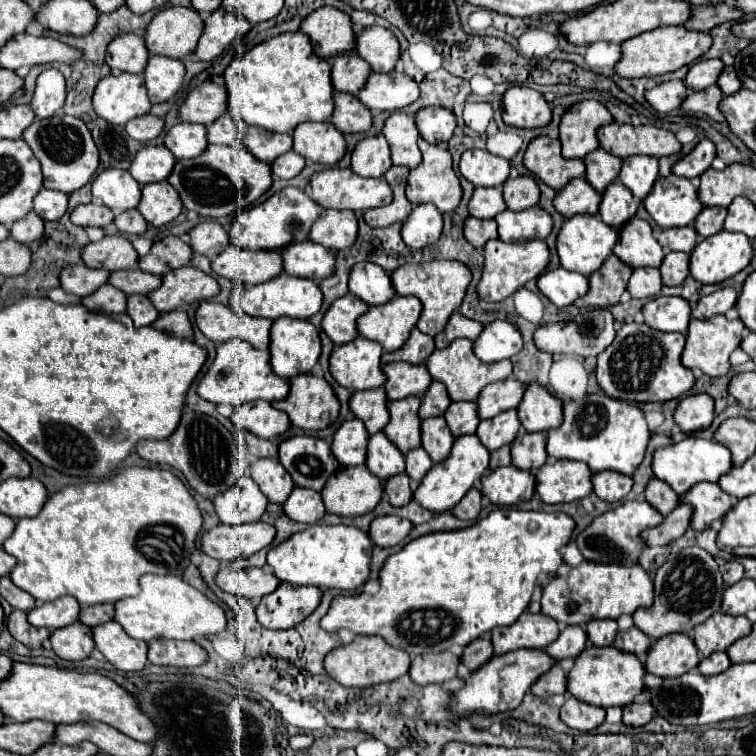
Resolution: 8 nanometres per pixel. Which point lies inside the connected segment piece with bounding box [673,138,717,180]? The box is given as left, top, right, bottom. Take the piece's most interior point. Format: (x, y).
(695, 163)

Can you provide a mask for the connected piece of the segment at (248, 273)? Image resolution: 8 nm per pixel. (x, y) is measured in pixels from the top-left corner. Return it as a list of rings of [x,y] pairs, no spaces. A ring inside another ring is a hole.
[[[229,244],[211,264],[213,272],[243,284],[269,282],[283,272],[283,258],[277,250],[243,250]]]

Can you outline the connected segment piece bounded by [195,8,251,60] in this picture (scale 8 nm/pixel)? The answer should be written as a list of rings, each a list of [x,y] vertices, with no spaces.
[[[219,8],[217,12],[211,12],[205,18],[205,32],[199,38],[195,54],[199,56],[199,60],[213,60],[235,38],[239,38],[241,34],[247,34],[249,30],[251,30],[251,24],[243,16]]]

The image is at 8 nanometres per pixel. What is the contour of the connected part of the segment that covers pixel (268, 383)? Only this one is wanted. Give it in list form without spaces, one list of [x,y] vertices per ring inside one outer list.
[[[245,340],[223,342],[217,348],[215,364],[203,376],[203,380],[197,388],[197,394],[209,402],[231,404],[233,408],[237,408],[239,404],[251,402],[251,400],[267,400],[267,402],[283,400],[289,394],[291,386],[287,380],[283,380],[281,376],[277,376],[273,372],[269,358],[271,356],[267,350],[257,350],[251,344],[247,344]]]

